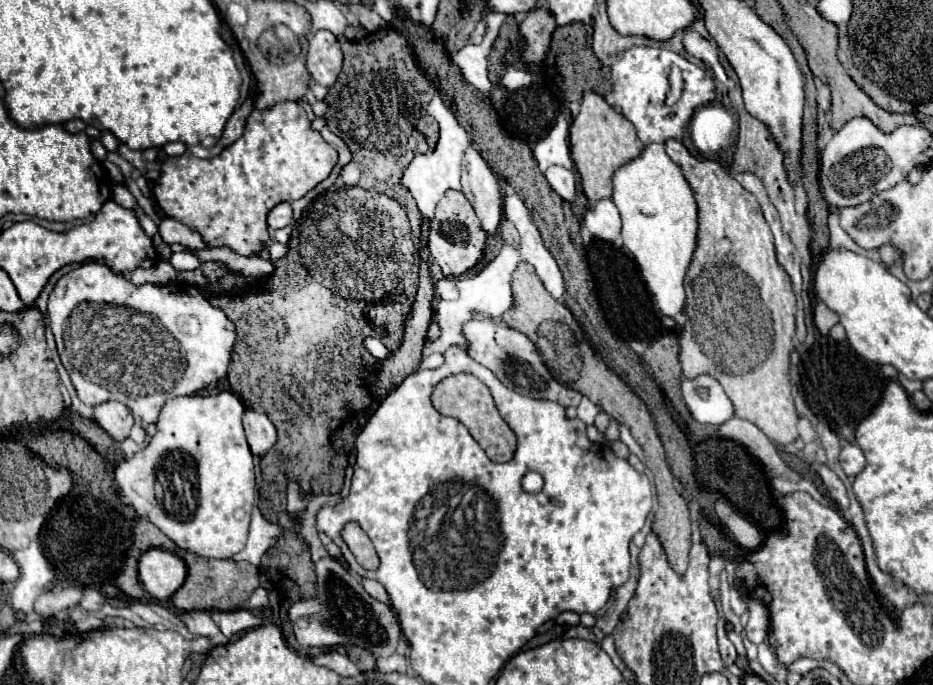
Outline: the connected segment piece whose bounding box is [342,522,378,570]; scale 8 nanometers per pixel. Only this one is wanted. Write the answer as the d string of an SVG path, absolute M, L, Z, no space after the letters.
M348 522L344 526L342 540L350 548L350 552L356 556L360 566L364 566L368 570L374 570L378 566L378 554L374 552L374 546L372 546L368 534L356 522Z

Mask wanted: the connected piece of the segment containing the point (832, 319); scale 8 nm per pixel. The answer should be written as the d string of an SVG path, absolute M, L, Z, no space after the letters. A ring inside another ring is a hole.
M822 300L816 302L816 308L814 308L814 322L816 322L820 334L828 334L830 328L832 328L834 324L838 324L838 320L840 320L838 314L836 314L834 310L828 310L828 306L826 306Z

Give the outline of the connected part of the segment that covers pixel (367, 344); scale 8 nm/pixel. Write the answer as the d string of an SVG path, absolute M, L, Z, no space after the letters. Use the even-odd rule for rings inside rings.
M368 336L368 338L364 340L364 348L366 348L376 360L384 360L384 358L388 358L388 354L390 354L390 350L388 350L378 338L372 338L372 336Z

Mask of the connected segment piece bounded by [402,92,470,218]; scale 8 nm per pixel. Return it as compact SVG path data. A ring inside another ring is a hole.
M440 92L434 94L434 98L430 100L426 112L428 112L430 116L434 116L436 122L440 124L440 140L438 140L436 150L434 150L430 156L418 156L418 158L414 158L414 160L410 162L410 166L406 168L406 172L404 172L404 176L402 176L402 184L404 184L404 186L412 192L412 196L416 198L420 212L422 212L426 218L432 218L432 214L434 214L435 211L422 210L422 208L435 209L448 188L454 188L454 190L458 191L462 190L460 182L460 162L462 162L464 150L468 148L466 144L470 142L470 138L468 138L466 130L460 126L458 118L454 116L450 104L442 98Z

